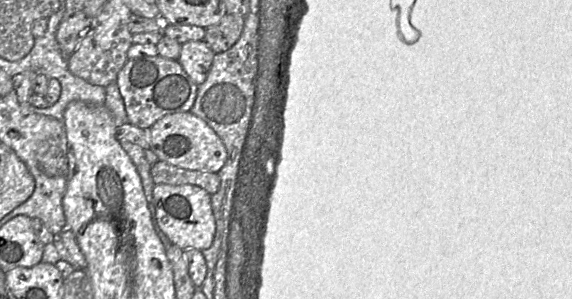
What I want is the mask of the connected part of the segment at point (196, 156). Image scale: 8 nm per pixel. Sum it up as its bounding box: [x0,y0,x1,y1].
[148,112,227,173]

